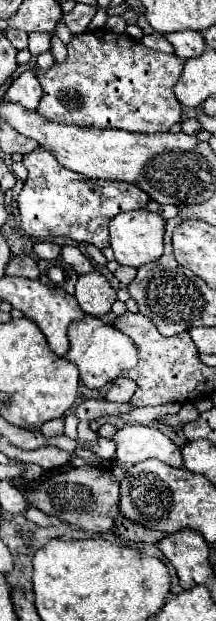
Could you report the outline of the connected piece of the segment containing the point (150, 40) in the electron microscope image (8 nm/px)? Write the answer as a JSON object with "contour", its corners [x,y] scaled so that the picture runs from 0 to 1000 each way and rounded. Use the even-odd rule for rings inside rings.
{"contour":[[[681,55],[681,58],[662,58],[653,68],[662,68],[681,77],[727,81],[727,84],[764,84],[764,87],[801,87],[801,81],[810,81],[810,77],[792,77],[792,71],[764,64],[755,55]]]}

